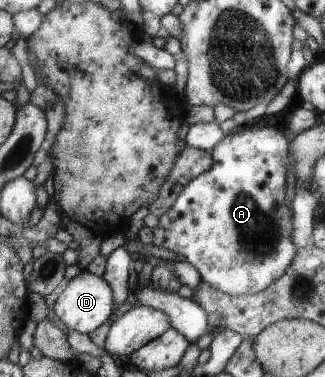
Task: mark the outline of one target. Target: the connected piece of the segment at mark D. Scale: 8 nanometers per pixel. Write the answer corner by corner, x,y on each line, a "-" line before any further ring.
81,271
73,279
69,280
65,290
56,299
53,312
55,319
68,330
91,334
99,326
111,318
113,314
114,293
109,282
103,277
95,276
91,272

